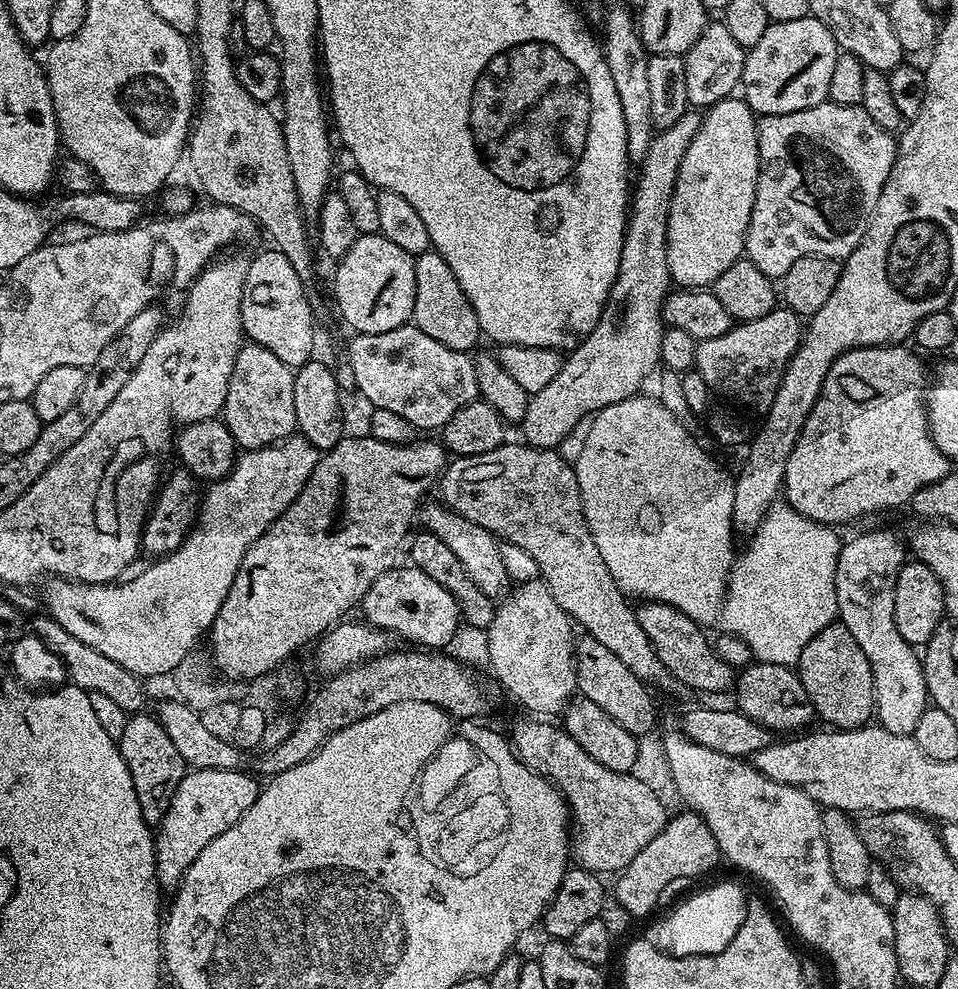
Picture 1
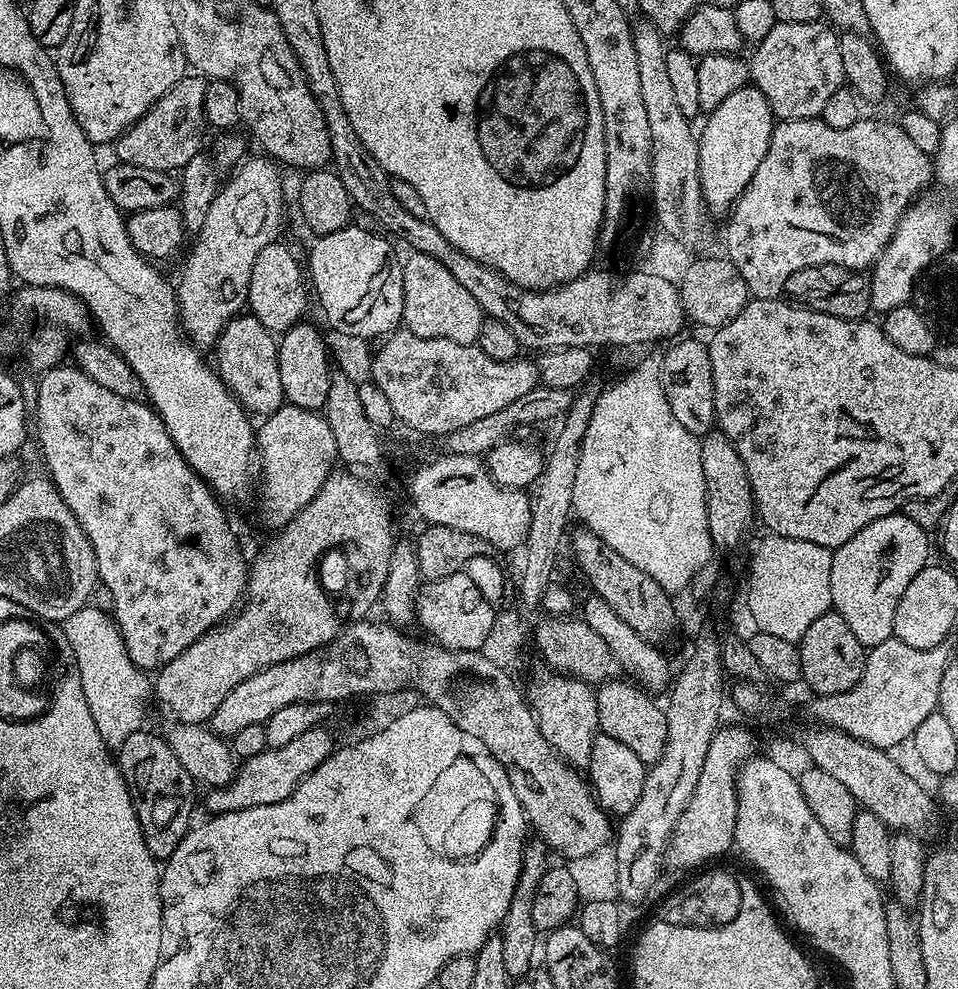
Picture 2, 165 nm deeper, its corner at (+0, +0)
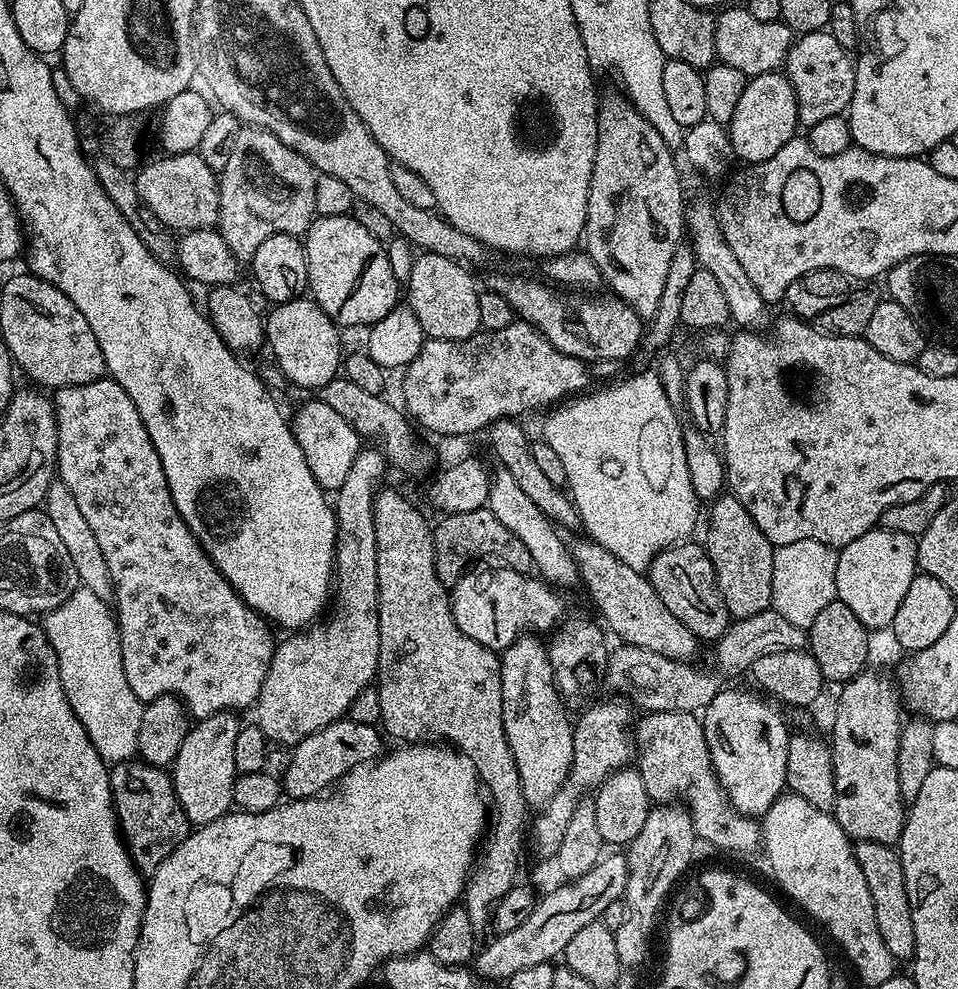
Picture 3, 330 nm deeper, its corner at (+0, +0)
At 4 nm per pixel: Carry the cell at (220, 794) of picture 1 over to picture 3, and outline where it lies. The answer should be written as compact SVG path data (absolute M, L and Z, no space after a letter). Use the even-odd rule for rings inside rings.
M352 719L335 720L330 726L322 726L322 730L302 738L294 745L288 769L282 775L283 791L291 799L309 800L312 796L327 793L350 770L359 764L375 761L385 751L385 737L377 725L376 729L372 724Z

